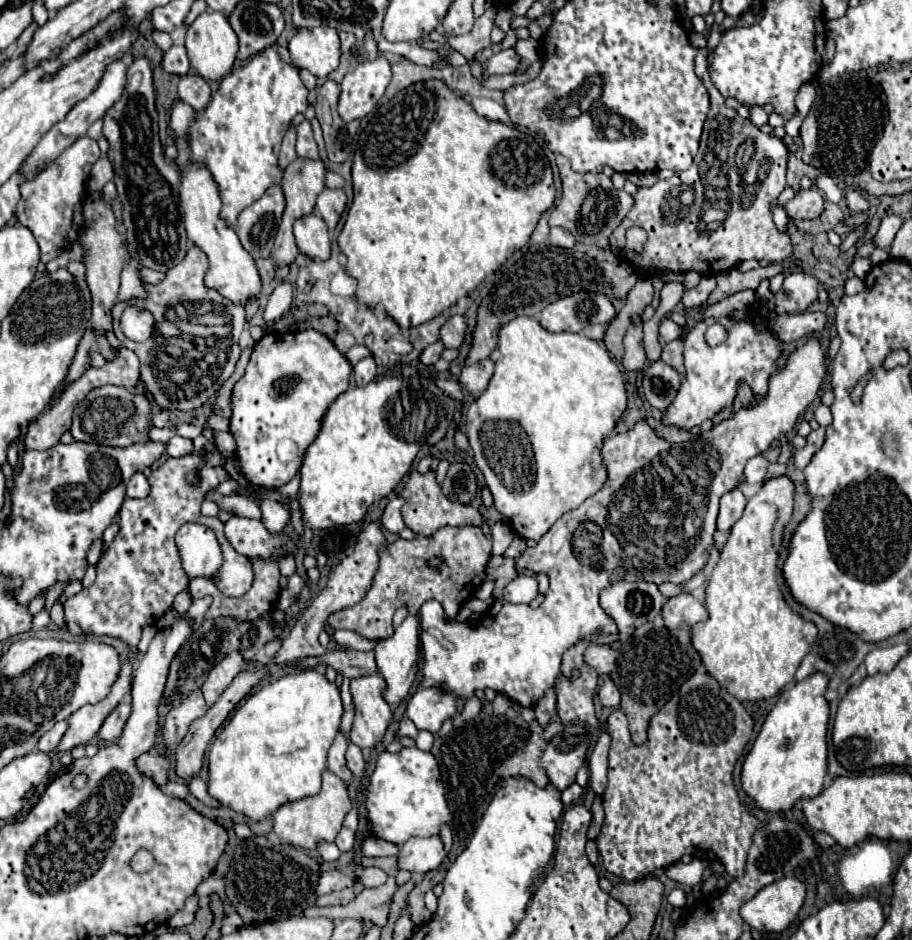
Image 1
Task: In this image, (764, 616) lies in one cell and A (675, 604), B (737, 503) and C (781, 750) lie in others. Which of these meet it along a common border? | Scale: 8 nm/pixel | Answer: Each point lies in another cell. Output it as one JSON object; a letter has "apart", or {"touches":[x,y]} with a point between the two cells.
{"A":{"touches":[701,621]},"B":{"touches":[739,517]},"C":{"touches":[781,690]}}

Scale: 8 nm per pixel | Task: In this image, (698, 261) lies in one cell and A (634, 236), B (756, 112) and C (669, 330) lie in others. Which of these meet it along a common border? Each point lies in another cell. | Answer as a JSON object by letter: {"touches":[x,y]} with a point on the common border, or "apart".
{"A":{"touches":[644,242]},"B":{"touches":[753,123]},"C":"apart"}

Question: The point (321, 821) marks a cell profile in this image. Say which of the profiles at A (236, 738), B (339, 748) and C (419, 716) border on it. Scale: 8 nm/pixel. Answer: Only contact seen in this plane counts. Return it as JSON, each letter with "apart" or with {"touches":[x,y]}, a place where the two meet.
{"A":{"touches":[303,797]},"B":{"touches":[337,776]},"C":"apart"}

